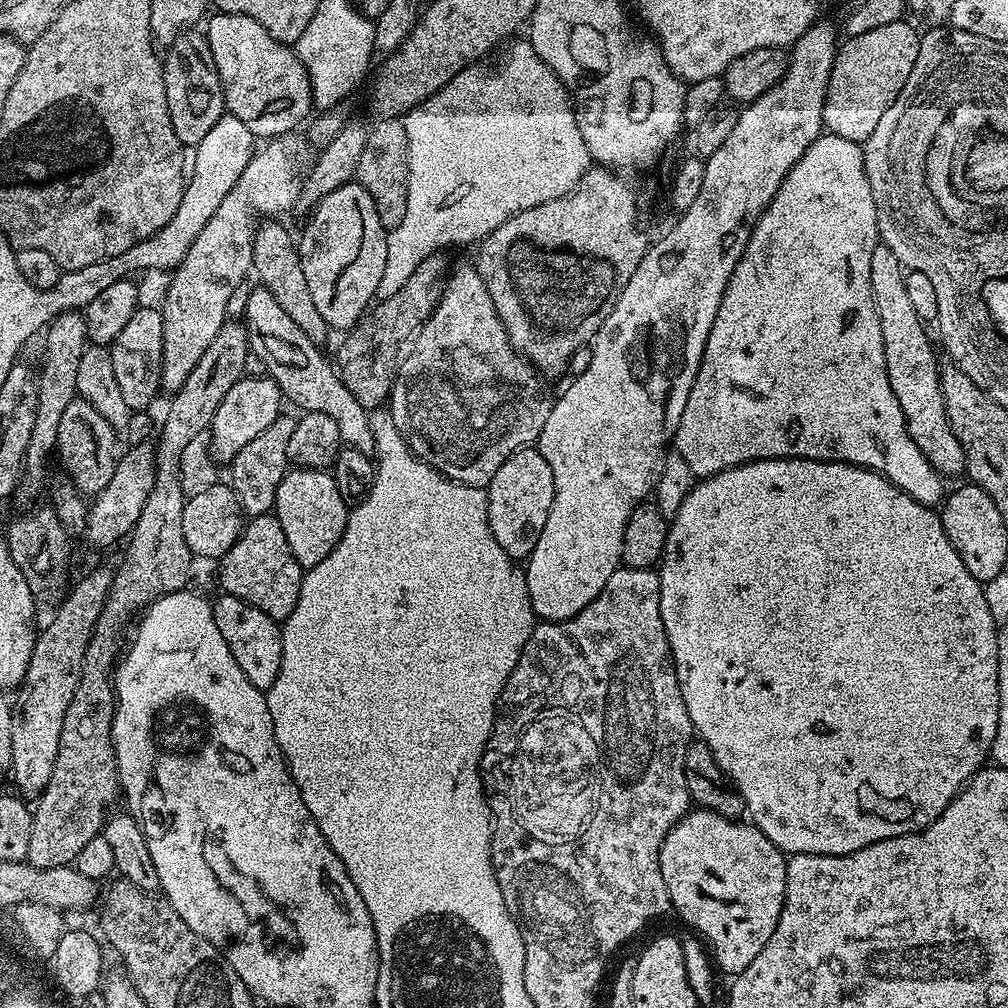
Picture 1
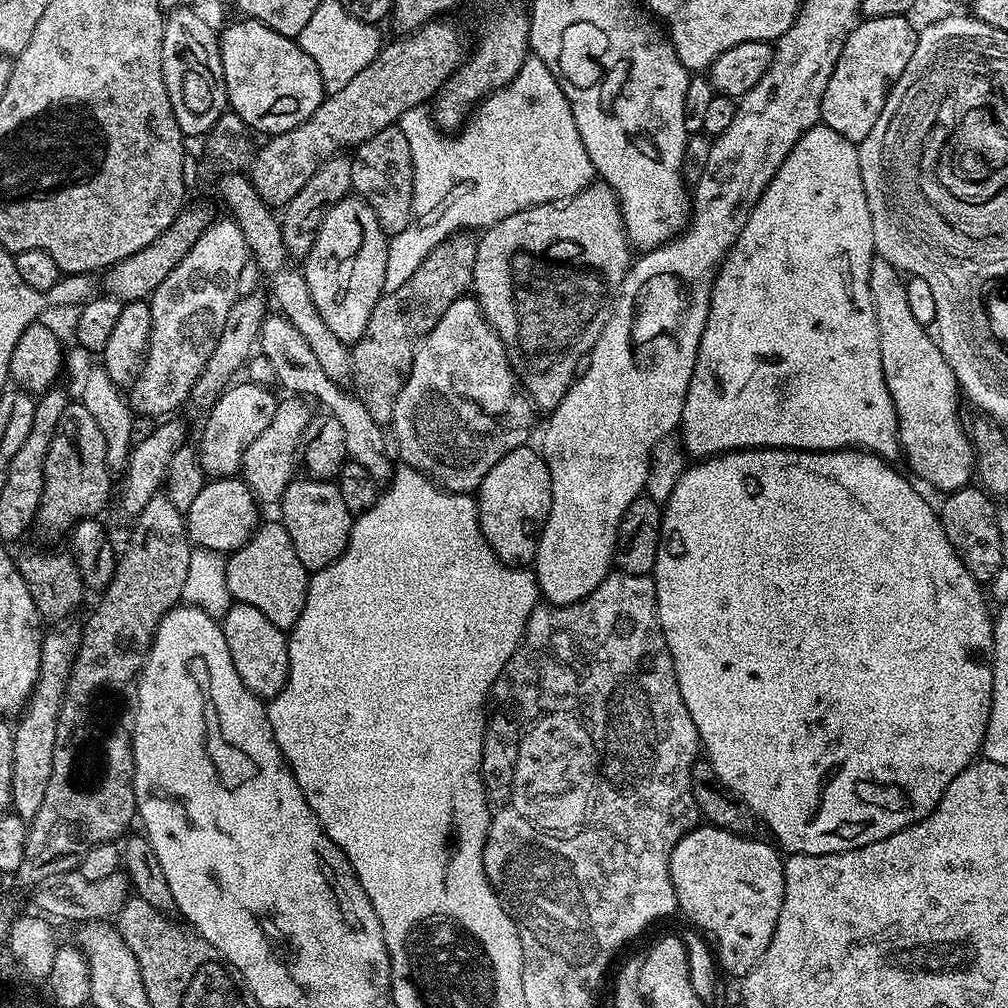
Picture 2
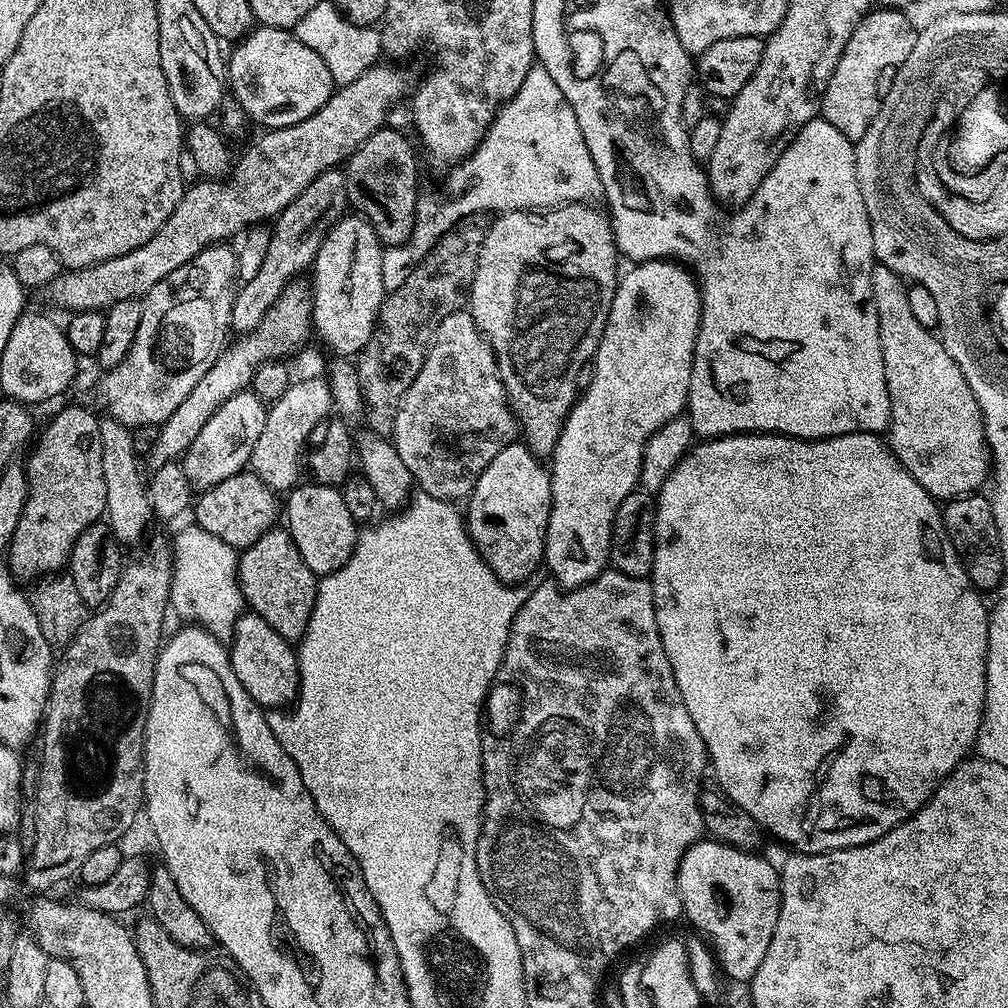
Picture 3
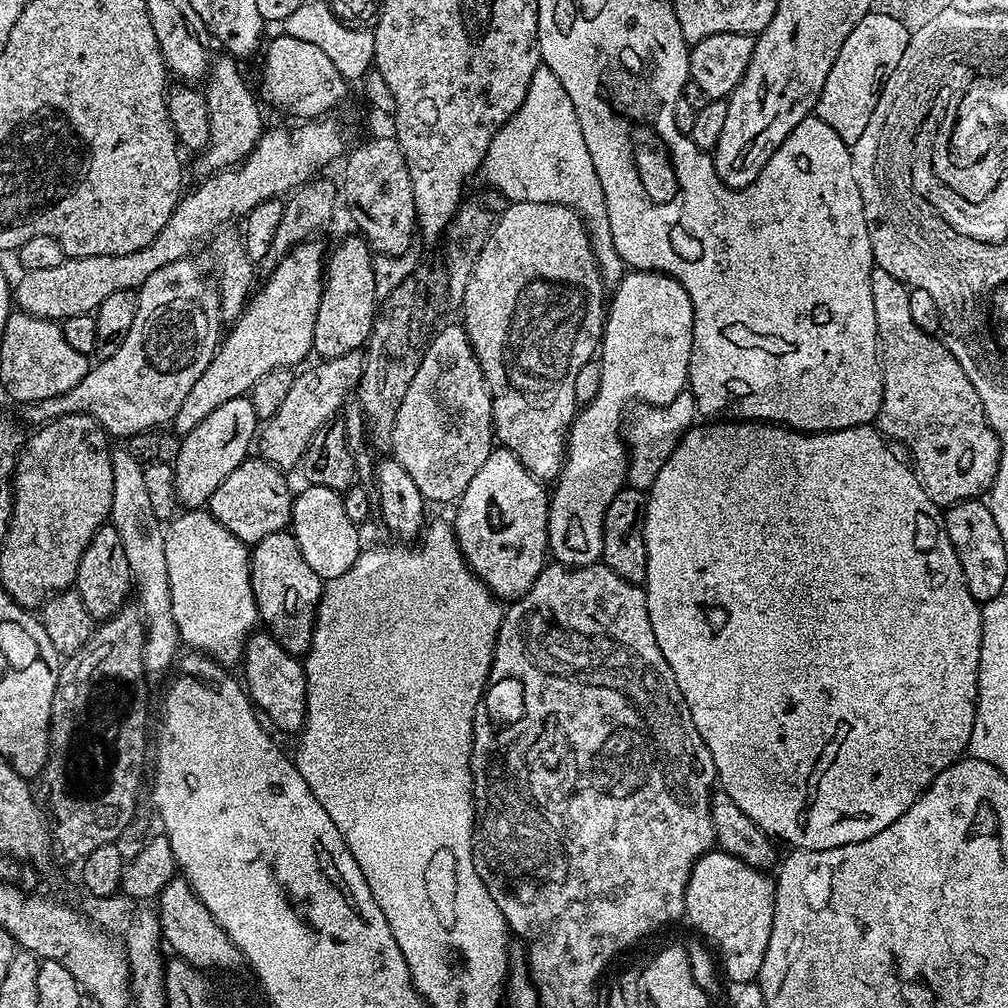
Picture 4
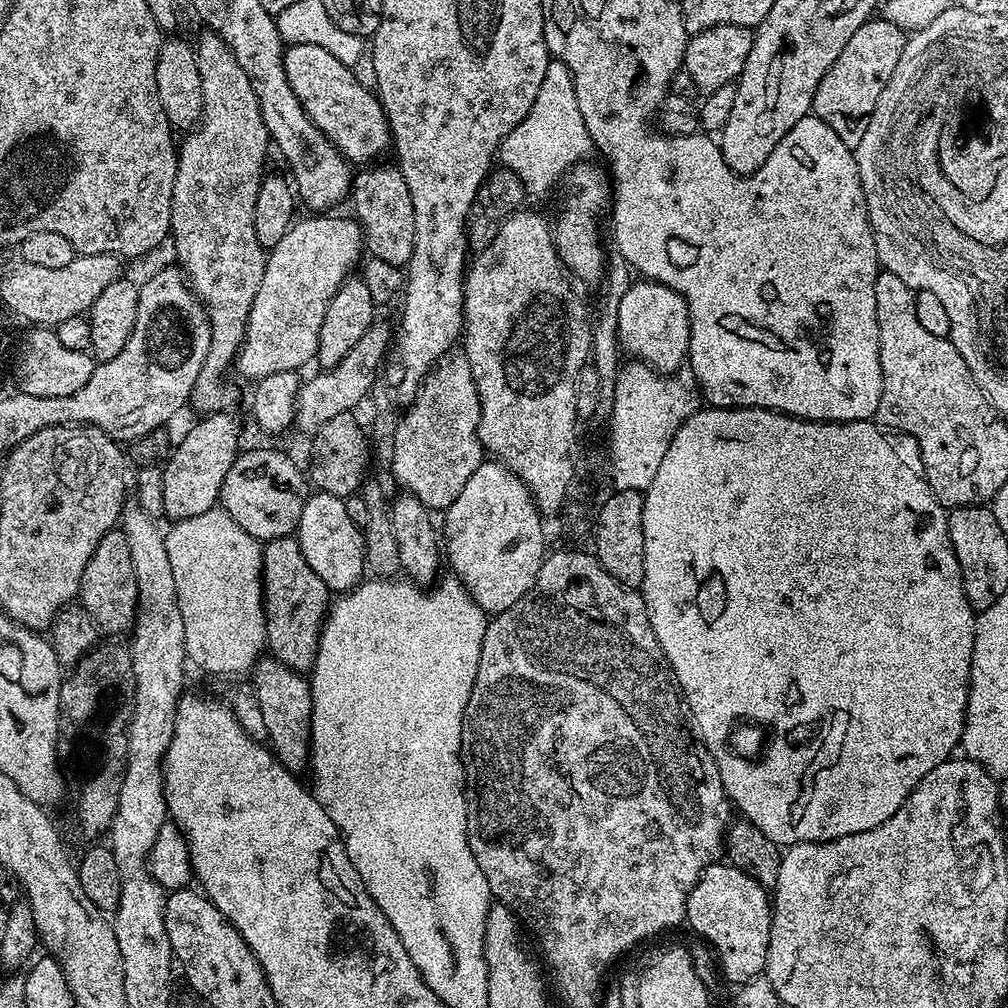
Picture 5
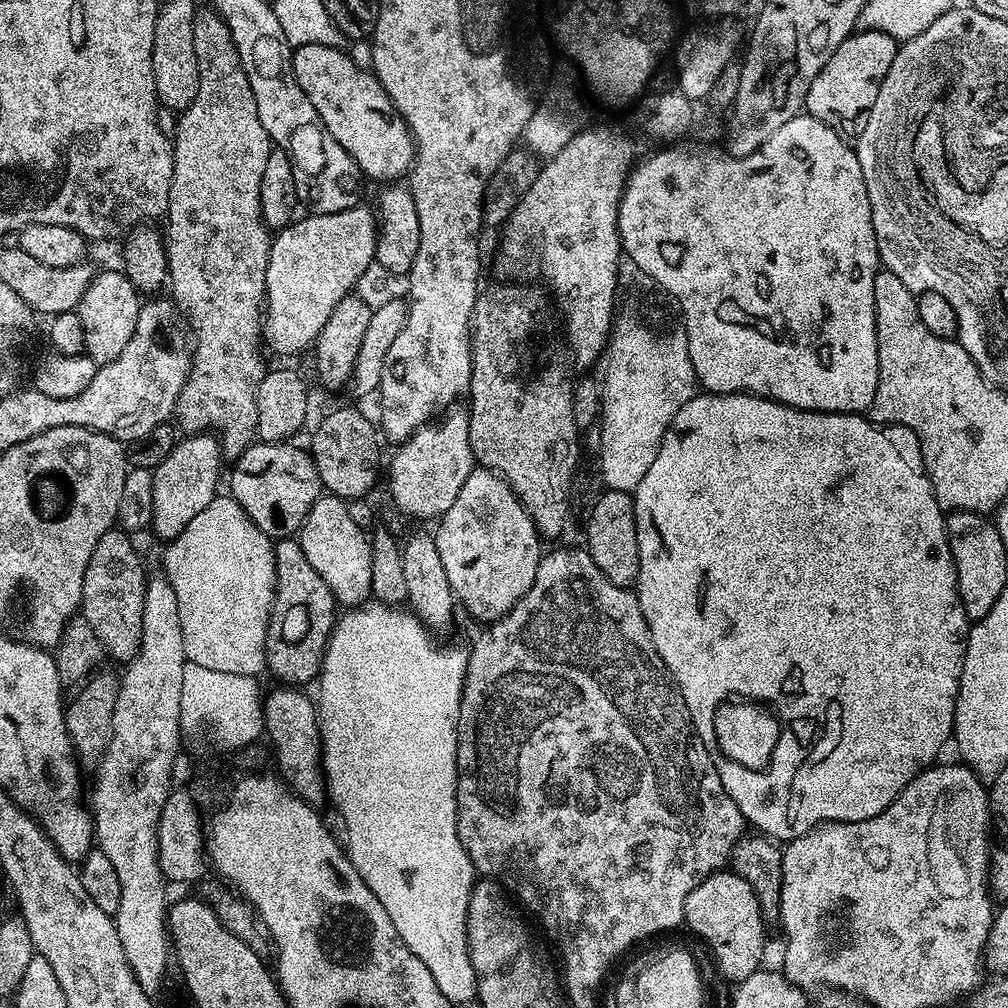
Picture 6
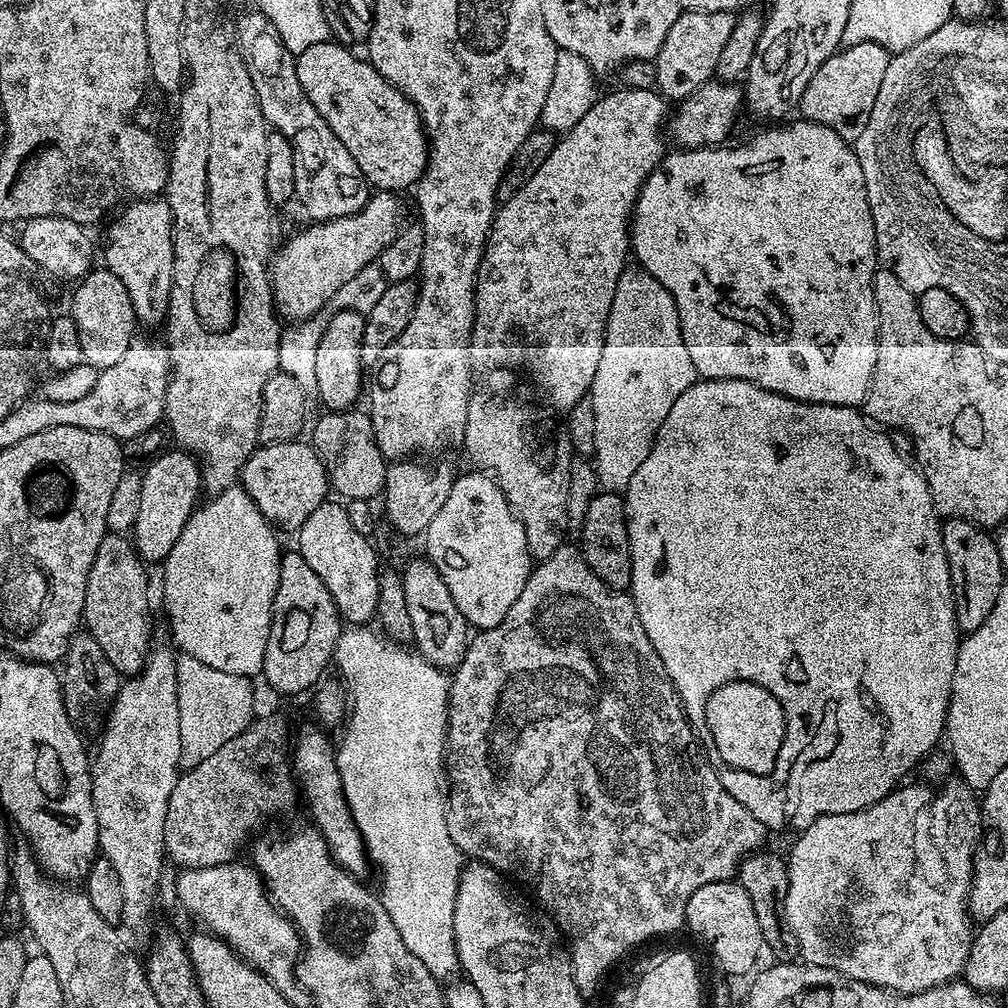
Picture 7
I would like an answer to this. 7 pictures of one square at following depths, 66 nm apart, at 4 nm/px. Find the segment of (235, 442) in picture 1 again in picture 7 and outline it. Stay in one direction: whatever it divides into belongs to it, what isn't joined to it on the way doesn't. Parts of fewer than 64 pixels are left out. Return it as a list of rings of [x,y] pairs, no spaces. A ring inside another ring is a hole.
[[[165,450],[142,472],[142,506],[138,506],[134,545],[140,559],[145,562],[168,559],[170,550],[174,550],[174,542],[178,542],[188,519],[198,507],[196,499],[202,496],[200,467],[196,457],[183,450],[172,451]]]

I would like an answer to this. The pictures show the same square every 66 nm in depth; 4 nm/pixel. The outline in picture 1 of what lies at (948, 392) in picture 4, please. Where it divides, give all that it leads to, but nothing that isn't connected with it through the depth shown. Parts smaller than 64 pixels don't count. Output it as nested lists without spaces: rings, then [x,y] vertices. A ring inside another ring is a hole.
[[[877,243],[874,254],[870,254],[870,286],[878,322],[882,326],[882,342],[886,354],[886,374],[890,378],[890,390],[902,406],[904,421],[914,446],[926,454],[930,466],[941,477],[961,475],[964,472],[964,451],[950,430],[946,418],[946,406],[940,389],[940,368],[936,364],[936,352],[928,341],[925,321],[914,314],[910,297],[906,294],[905,269],[894,258],[894,250]]]

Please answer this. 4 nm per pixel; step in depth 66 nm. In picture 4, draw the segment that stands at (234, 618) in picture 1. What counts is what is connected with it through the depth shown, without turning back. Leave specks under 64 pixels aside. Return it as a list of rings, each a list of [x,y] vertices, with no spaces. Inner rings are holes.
[[[256,630],[244,644],[243,664],[242,683],[248,699],[263,713],[266,720],[268,715],[267,723],[273,729],[281,728],[284,732],[299,733],[303,729],[304,719],[308,713],[303,663],[289,654],[267,630]]]

